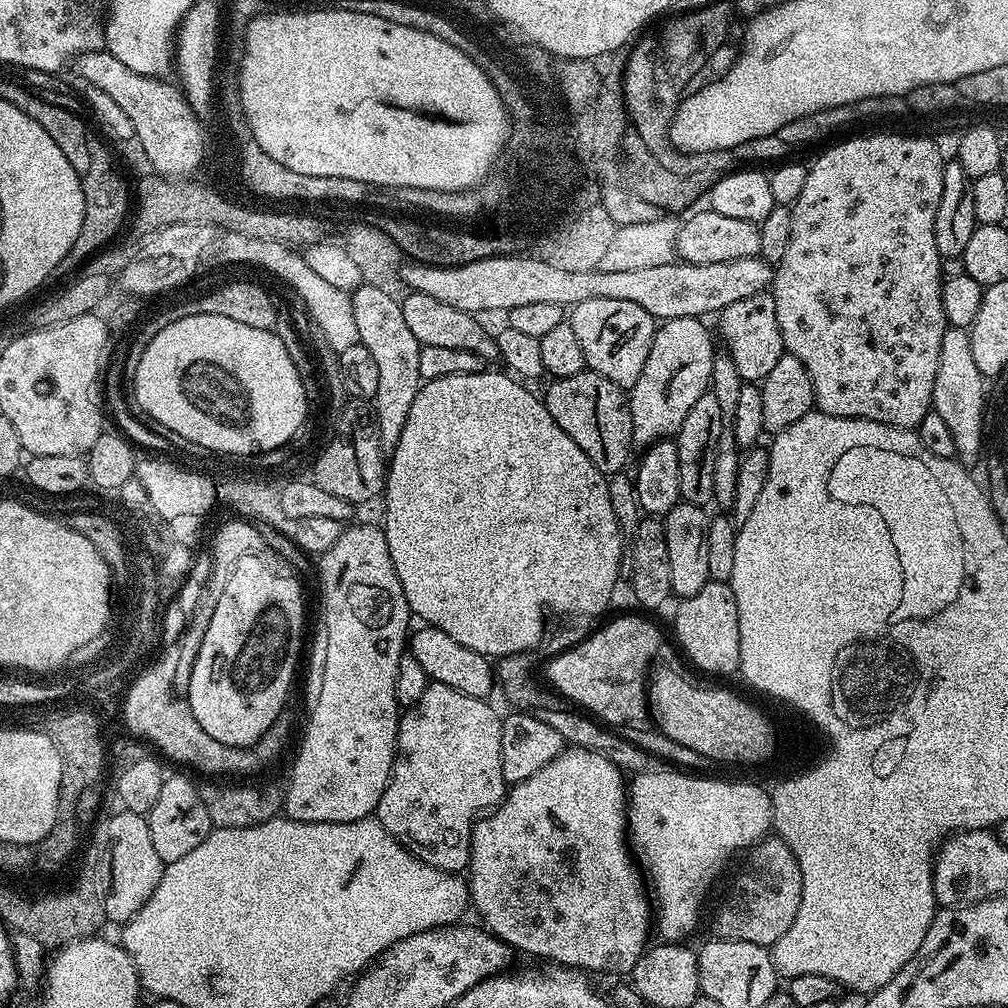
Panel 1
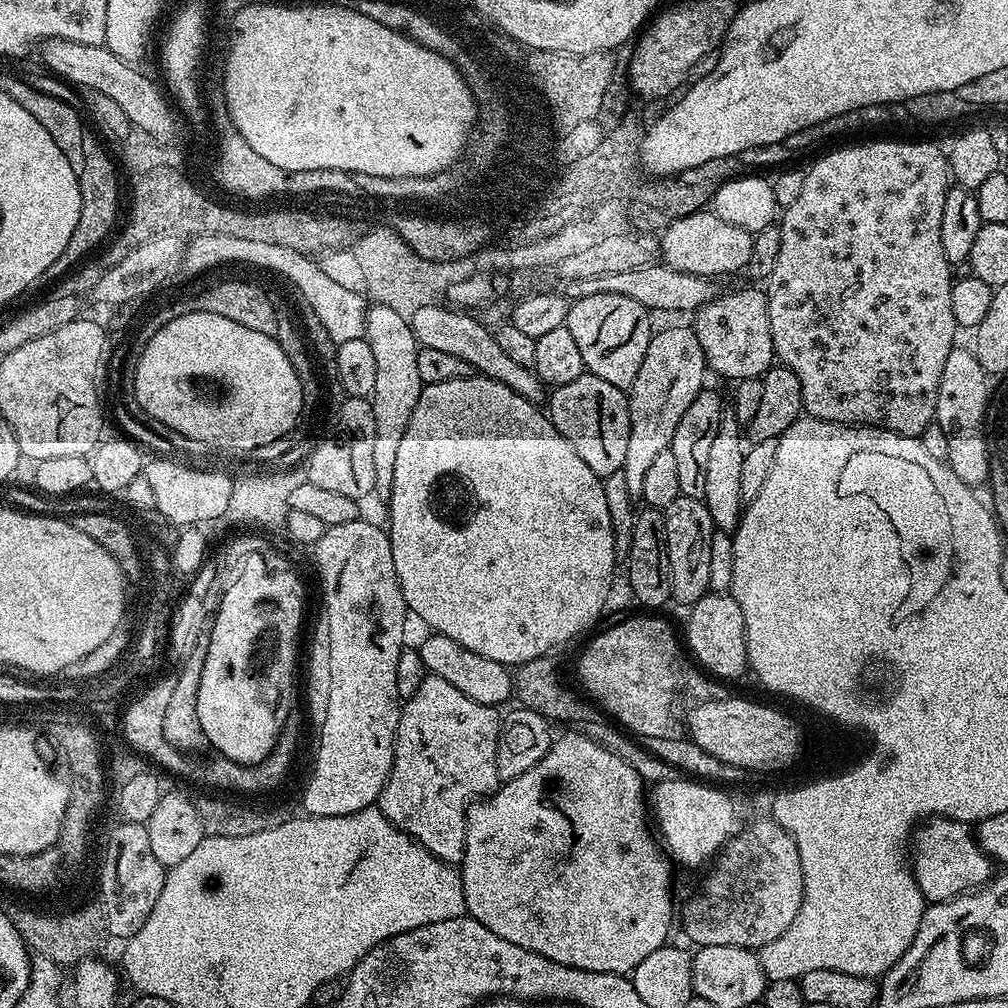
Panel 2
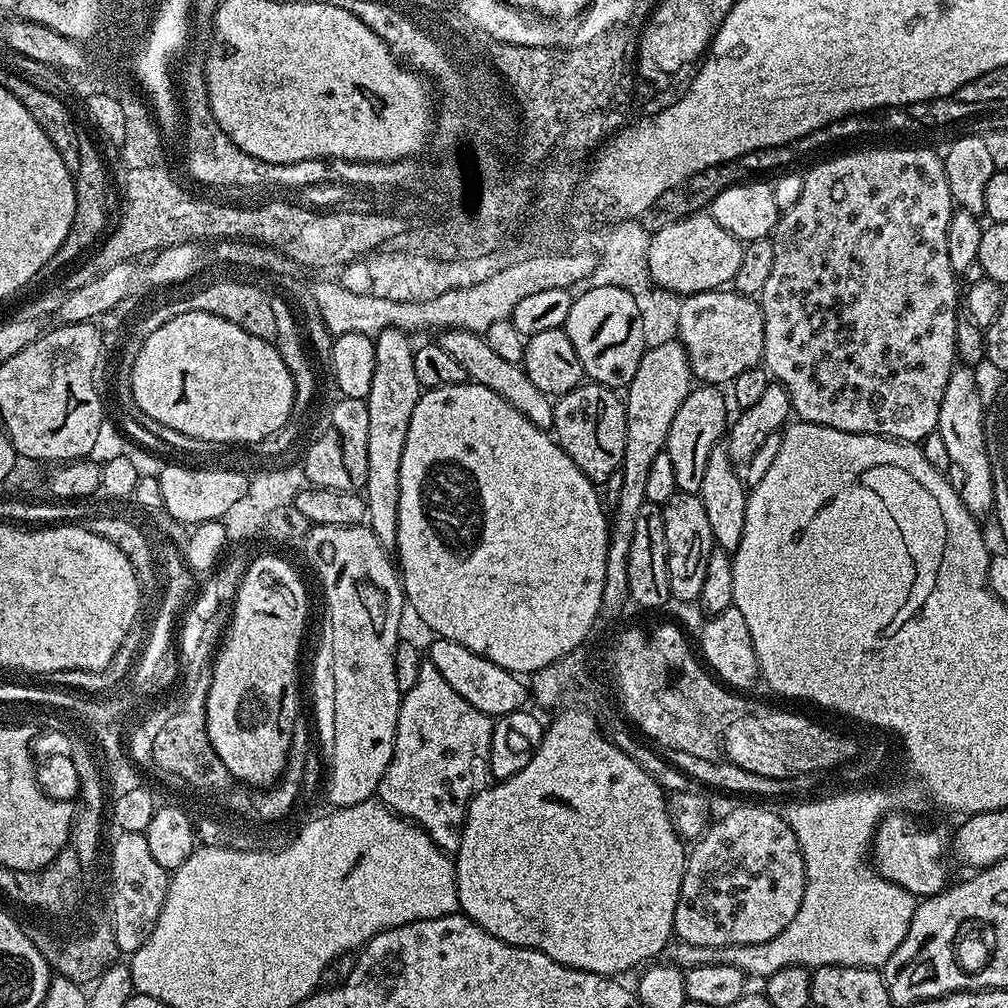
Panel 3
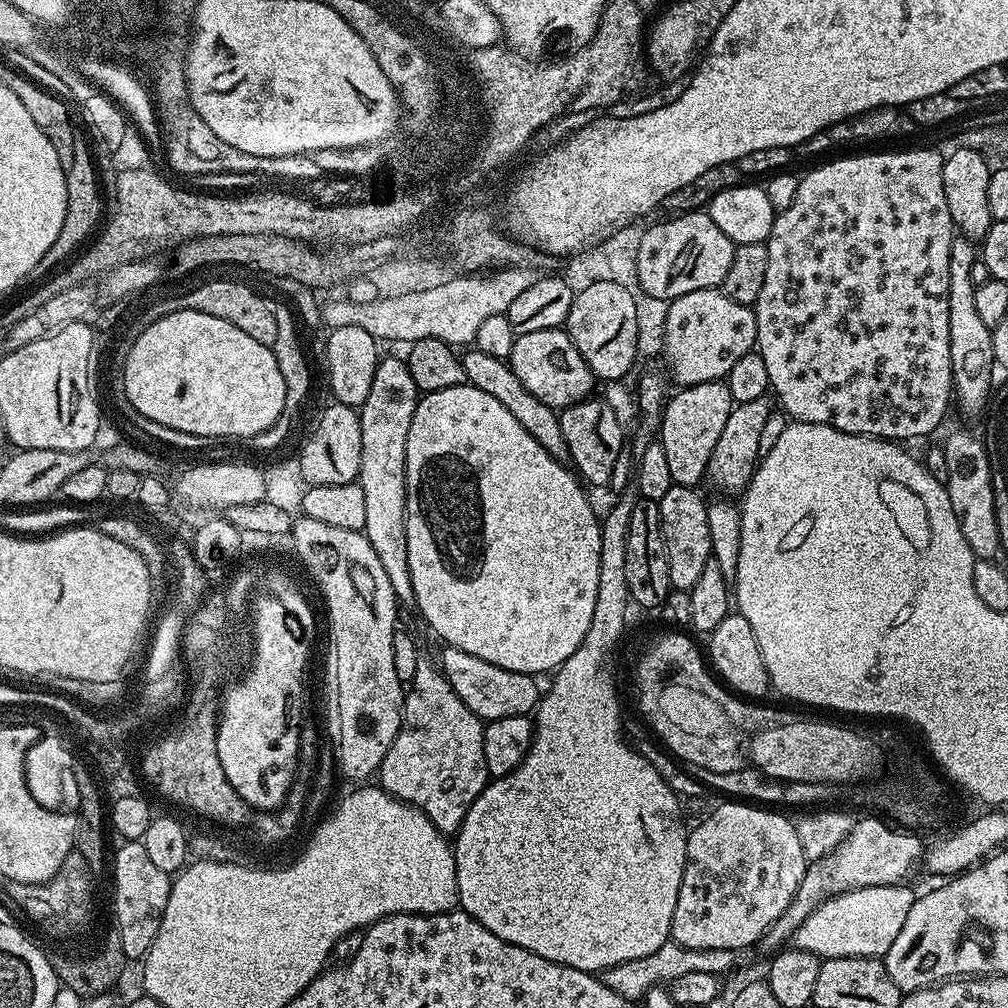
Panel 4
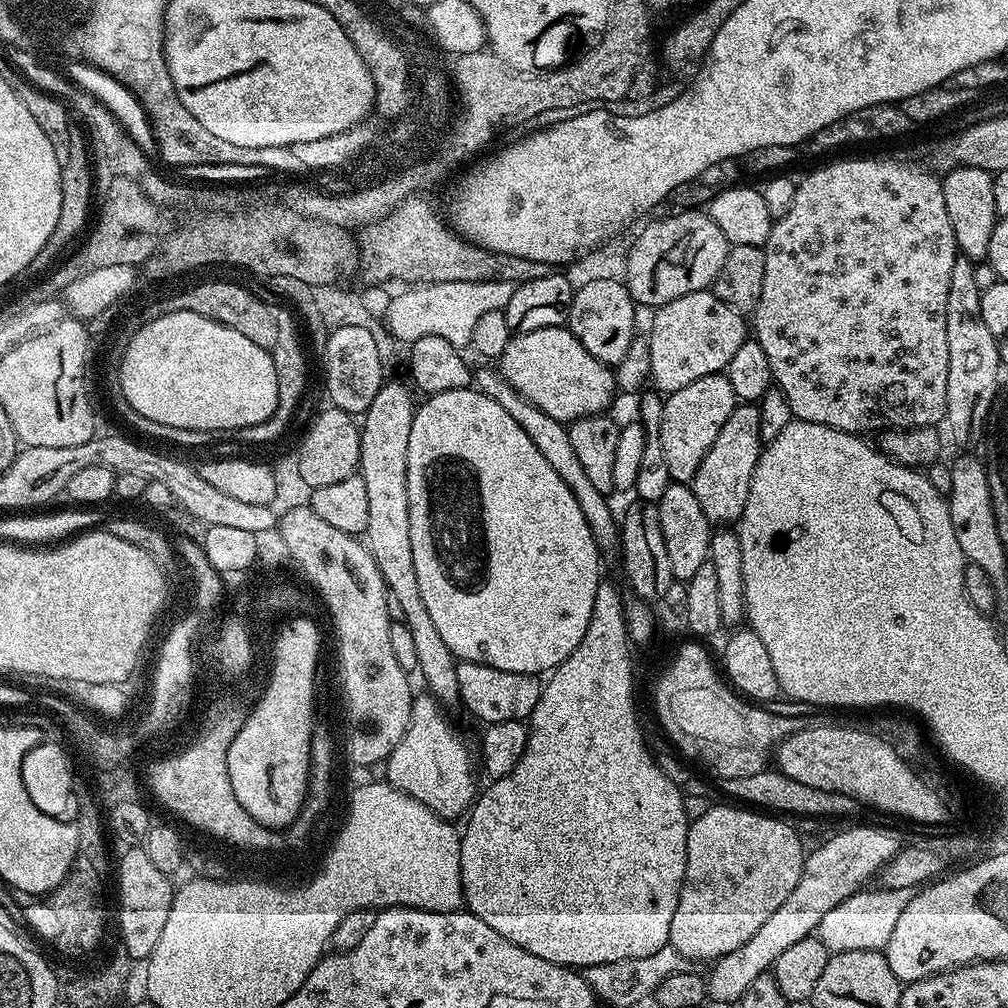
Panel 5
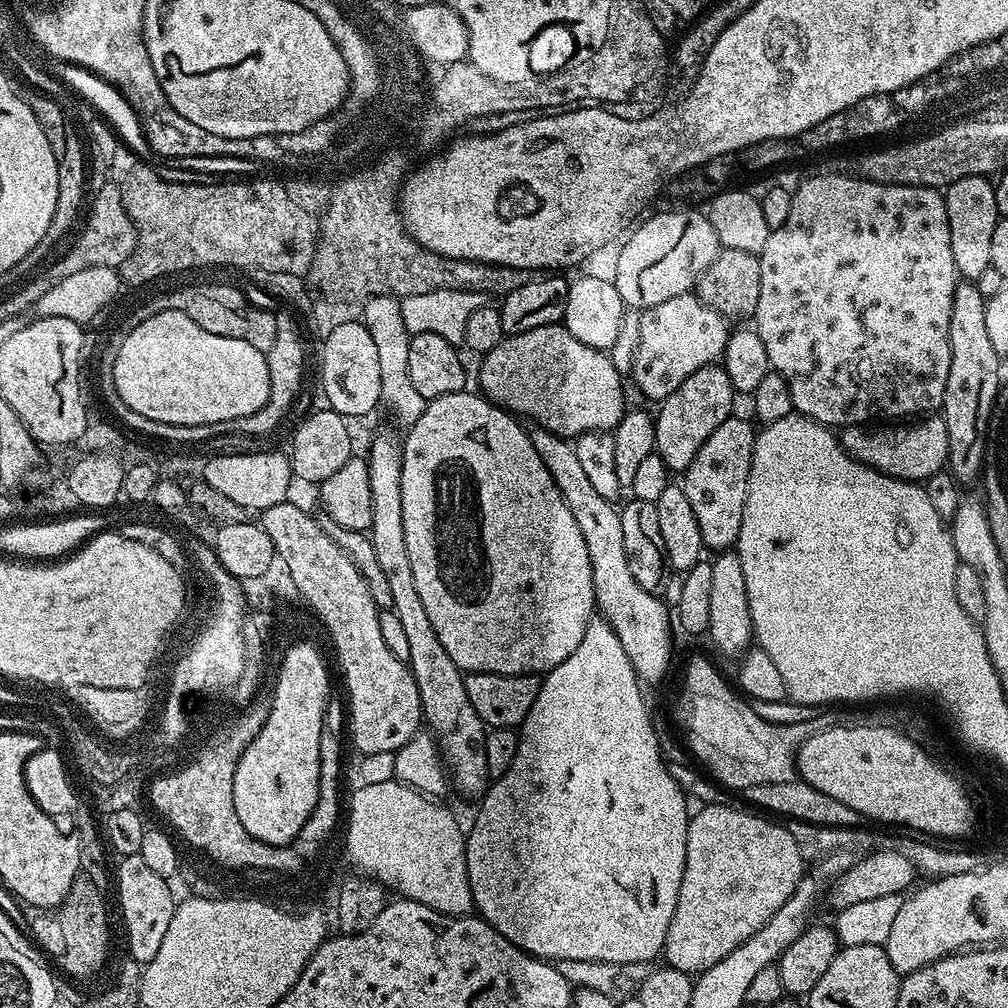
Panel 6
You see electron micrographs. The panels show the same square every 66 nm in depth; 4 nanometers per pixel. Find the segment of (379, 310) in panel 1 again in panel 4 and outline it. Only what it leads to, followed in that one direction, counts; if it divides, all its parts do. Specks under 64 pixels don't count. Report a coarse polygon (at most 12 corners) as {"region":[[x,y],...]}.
{"region":[[401,357],[377,363],[358,408],[363,534],[401,605],[406,438],[418,389]]}

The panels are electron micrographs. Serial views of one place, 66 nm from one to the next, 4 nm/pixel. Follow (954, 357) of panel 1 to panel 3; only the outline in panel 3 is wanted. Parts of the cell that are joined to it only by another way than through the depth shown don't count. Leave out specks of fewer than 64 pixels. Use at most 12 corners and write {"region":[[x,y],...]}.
{"region":[[971,367],[952,369],[938,426],[949,482],[993,511],[984,415]]}

